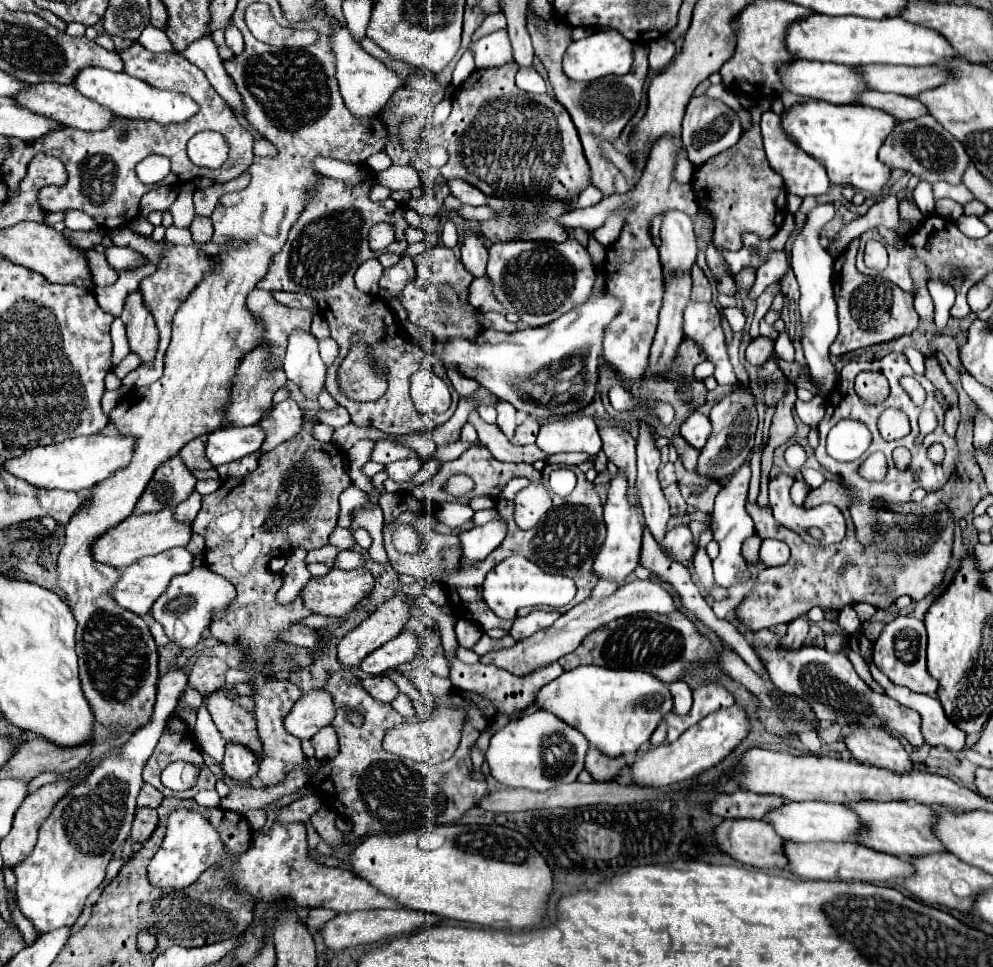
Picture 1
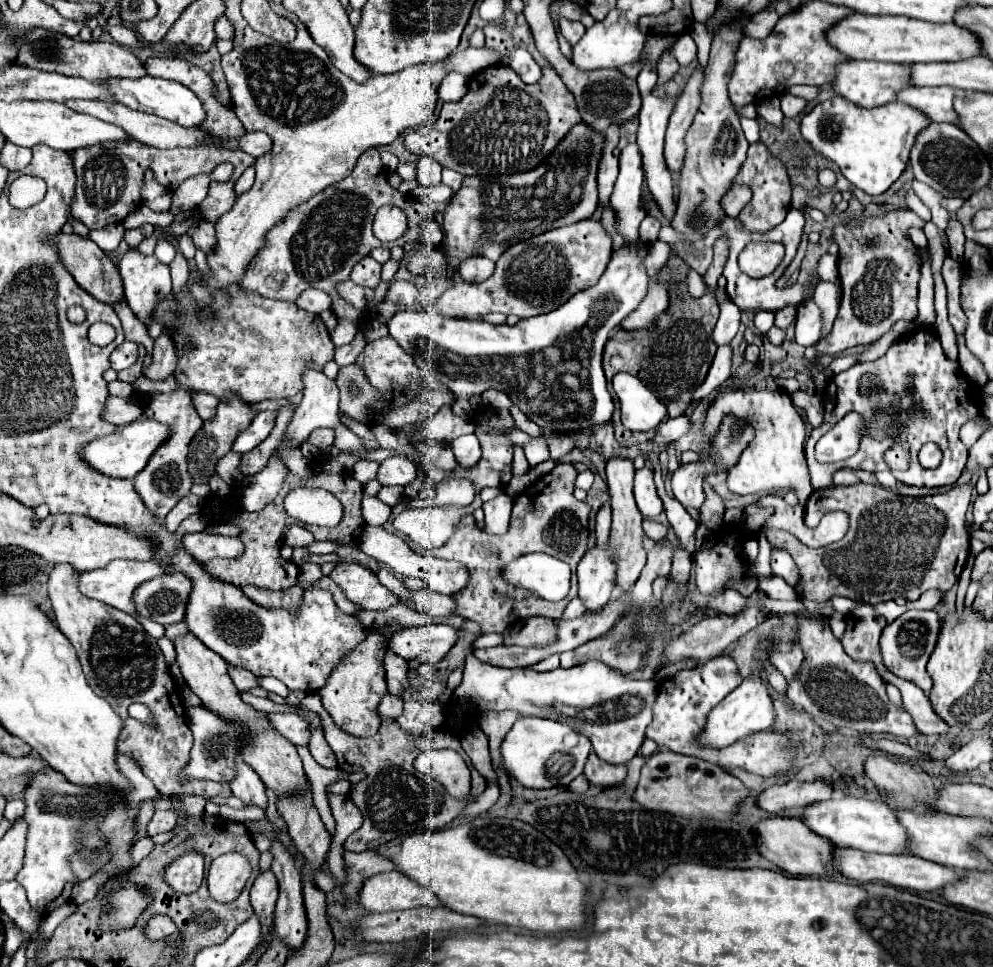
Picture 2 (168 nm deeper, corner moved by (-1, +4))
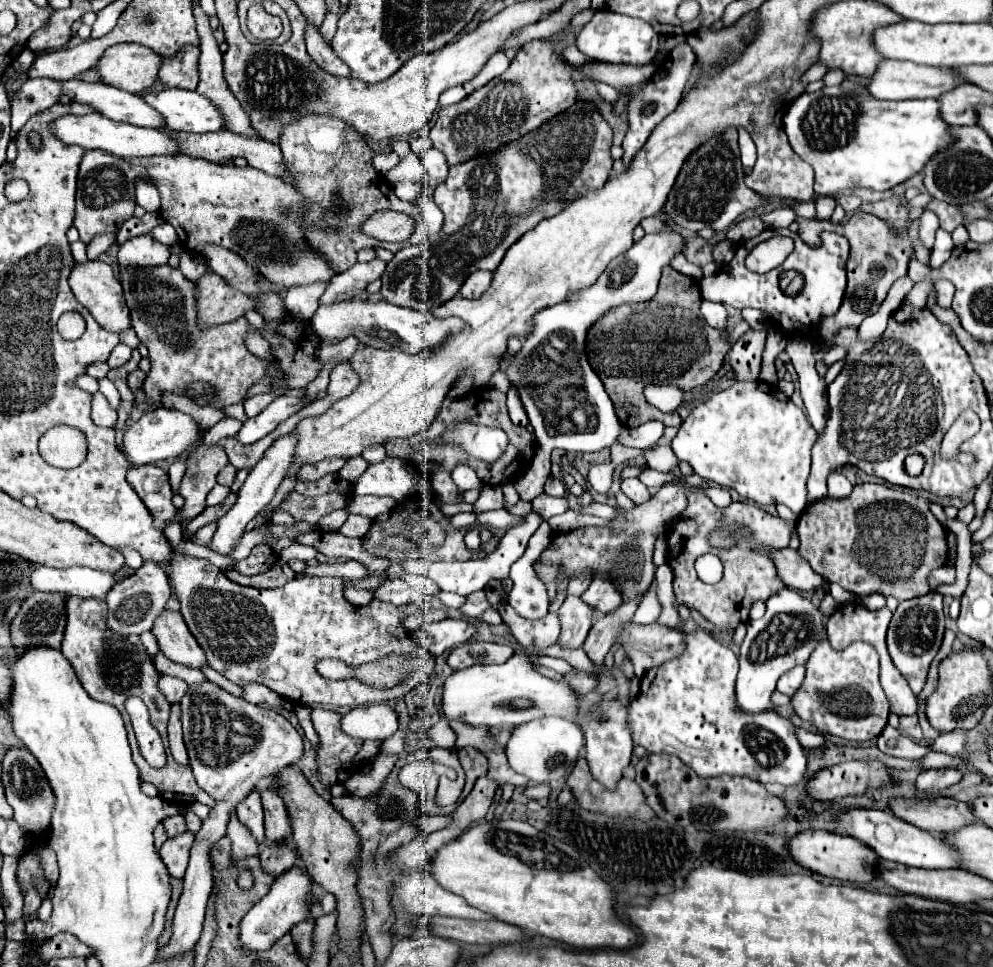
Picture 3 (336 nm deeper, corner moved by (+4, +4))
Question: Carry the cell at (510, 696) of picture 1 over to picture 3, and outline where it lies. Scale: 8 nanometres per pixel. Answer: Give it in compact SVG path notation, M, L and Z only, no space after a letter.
M543 656L543 658L539 658L537 662L535 662L537 666L545 666L545 668L551 668L551 670L555 670L555 672L561 672L561 674L567 674L567 672L571 672L573 668L565 662L565 660L559 660L559 658L549 658L549 656Z

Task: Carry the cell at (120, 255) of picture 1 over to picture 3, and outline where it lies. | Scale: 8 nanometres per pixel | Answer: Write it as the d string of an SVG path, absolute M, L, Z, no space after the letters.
M161 222L159 226L155 226L155 228L149 232L149 236L151 236L153 240L165 244L165 246L175 246L175 244L179 244L179 236L177 236L175 228L173 228L169 222Z

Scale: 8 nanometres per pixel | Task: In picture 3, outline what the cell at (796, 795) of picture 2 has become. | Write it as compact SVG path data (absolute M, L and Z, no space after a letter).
M843 762L815 772L813 778L807 782L805 792L813 800L835 800L837 796L855 796L867 792L869 788L881 788L887 782L889 782L889 772L881 762Z

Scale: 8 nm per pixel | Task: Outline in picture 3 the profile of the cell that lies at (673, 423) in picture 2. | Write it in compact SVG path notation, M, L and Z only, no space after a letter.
M647 422L639 428L631 428L631 430L623 430L621 434L621 442L625 446L631 446L631 448L639 448L639 450L647 450L647 448L653 448L659 438L663 436L663 430L665 430L665 424L663 422Z

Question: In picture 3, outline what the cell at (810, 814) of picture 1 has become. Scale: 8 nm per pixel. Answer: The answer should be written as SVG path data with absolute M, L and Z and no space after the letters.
M849 808L847 812L837 814L835 818L837 832L851 836L871 850L877 852L879 858L901 862L905 866L919 866L919 868L961 868L957 864L957 856L953 856L951 848L945 848L945 842L935 838L931 832L919 830L917 826L911 826L903 822L901 818L893 816L891 812L875 810L875 808Z

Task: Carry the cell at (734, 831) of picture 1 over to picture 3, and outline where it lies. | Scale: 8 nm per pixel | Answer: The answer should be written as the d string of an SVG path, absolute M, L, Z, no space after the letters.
M805 830L795 834L787 842L787 850L791 858L805 870L835 878L841 882L871 882L873 876L873 860L877 860L877 854L871 848L865 848L865 844L851 840L849 836L841 836L827 830Z

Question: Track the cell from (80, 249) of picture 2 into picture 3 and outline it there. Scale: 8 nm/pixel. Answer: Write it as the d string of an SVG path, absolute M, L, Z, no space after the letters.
M87 260L85 264L75 264L69 276L69 286L75 298L91 312L91 316L111 332L123 332L131 326L129 322L129 308L123 298L123 288L119 278L115 276L113 268L101 260Z

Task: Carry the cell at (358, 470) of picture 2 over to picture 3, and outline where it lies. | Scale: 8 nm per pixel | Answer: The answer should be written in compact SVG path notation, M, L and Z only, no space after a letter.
M361 456L349 458L349 460L345 462L345 466L339 470L339 476L341 476L343 480L347 480L347 482L355 482L355 480L365 472L367 466L369 466L369 464L367 464Z

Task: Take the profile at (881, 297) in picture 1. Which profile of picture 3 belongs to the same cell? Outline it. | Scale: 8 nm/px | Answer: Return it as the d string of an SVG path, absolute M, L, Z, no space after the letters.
M865 212L853 214L843 224L833 224L827 220L805 220L805 218L797 218L797 224L799 224L797 234L809 246L821 244L821 232L841 234L851 244L851 254L847 260L847 288L845 288L843 304L833 316L825 318L819 326L819 338L821 340L835 340L835 336L841 328L851 328L851 326L859 328L859 324L867 316L875 314L879 310L879 306L883 304L893 282L907 276L907 268L909 268L909 262L913 256L909 232L907 232L907 226L897 228L887 220L881 220L881 218L877 218L873 214L865 214Z

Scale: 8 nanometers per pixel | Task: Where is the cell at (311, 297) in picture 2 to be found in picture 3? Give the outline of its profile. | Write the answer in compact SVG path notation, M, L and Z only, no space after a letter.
M375 258L373 262L357 262L355 266L345 270L343 274L337 274L331 278L319 304L321 306L337 304L337 302L353 298L355 294L363 292L369 282L381 278L383 270L385 270L385 262L379 258Z

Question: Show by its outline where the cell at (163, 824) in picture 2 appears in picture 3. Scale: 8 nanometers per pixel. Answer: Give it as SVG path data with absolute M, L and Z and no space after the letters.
M169 816L163 820L163 826L165 826L165 832L167 836L177 836L181 832L185 832L185 818L183 816Z

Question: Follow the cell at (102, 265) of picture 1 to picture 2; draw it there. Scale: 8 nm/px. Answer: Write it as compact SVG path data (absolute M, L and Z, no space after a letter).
M116 304L114 310L116 310L118 318L122 320L122 328L124 328L126 340L132 340L136 344L143 345L147 355L152 355L154 340L146 332L146 326L138 320L138 316L134 316L134 312L126 304Z

